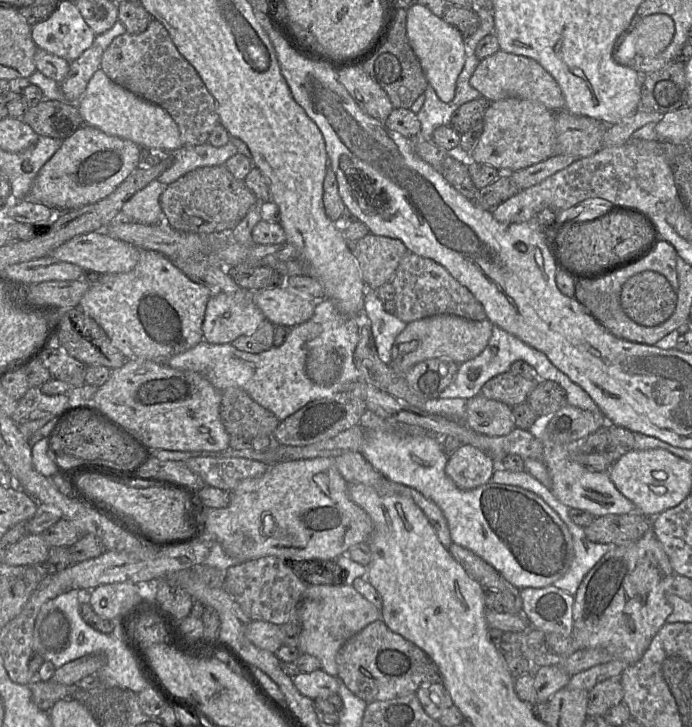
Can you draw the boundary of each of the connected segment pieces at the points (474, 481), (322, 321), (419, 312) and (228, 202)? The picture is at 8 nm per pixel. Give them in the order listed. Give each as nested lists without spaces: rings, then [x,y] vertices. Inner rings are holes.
[[[462,444],[450,457],[448,457],[445,472],[456,486],[461,490],[471,490],[491,481],[495,470],[492,457],[470,444]]]
[[[323,298],[317,301],[312,318],[291,328],[281,346],[252,354],[237,350],[231,344],[211,344],[202,340],[184,353],[171,357],[166,364],[172,369],[199,373],[219,391],[239,388],[282,421],[307,403],[341,392],[359,380],[354,353],[360,339],[361,316],[343,316],[331,300]]]
[[[409,253],[400,262],[390,283],[395,289],[396,315],[405,323],[429,316],[451,314],[468,320],[483,321],[487,315],[473,294],[434,260]]]
[[[224,165],[195,168],[167,185],[159,198],[165,222],[180,232],[201,236],[229,235],[259,200]]]

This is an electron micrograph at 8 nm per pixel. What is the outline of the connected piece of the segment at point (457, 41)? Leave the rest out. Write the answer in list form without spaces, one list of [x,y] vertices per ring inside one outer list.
[[[418,3],[407,8],[406,31],[409,44],[420,61],[428,84],[443,102],[450,102],[455,96],[457,78],[465,62],[463,36],[442,17]]]

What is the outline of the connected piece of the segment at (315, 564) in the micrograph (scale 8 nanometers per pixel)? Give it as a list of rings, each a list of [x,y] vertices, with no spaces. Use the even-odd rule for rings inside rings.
[[[307,559],[283,560],[294,574],[305,584],[337,585],[345,583],[345,571],[336,560]]]

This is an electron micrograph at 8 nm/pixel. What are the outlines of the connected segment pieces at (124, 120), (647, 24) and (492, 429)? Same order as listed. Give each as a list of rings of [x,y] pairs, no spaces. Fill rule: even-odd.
[[[101,68],[88,82],[86,91],[78,101],[78,109],[84,124],[108,135],[130,140],[141,148],[153,152],[173,152],[184,146],[177,124],[165,109],[118,85]]]
[[[657,13],[643,17],[635,28],[629,27],[616,40],[613,49],[615,59],[627,67],[635,54],[652,58],[671,42],[675,32],[672,18]]]
[[[482,395],[467,400],[465,425],[476,433],[505,436],[516,428],[512,407]]]

